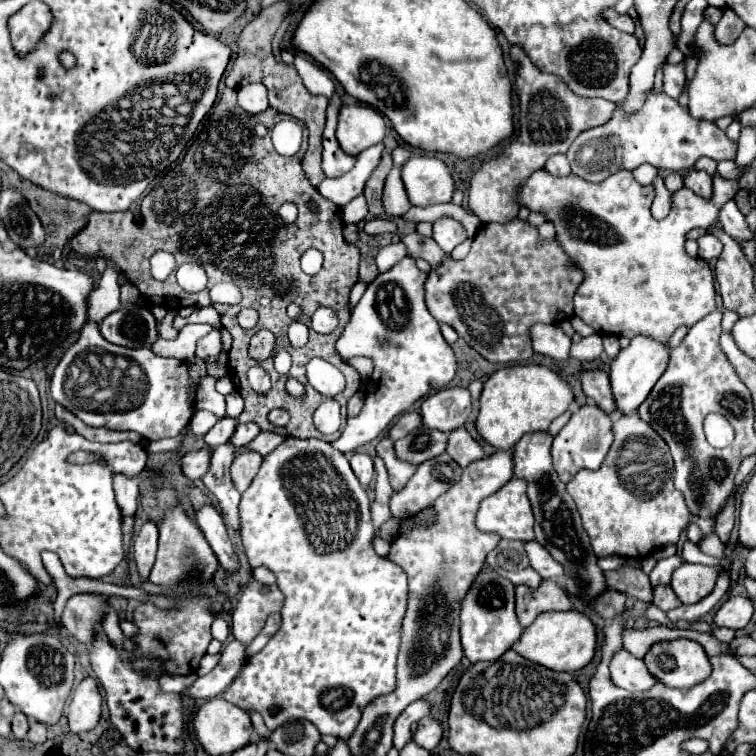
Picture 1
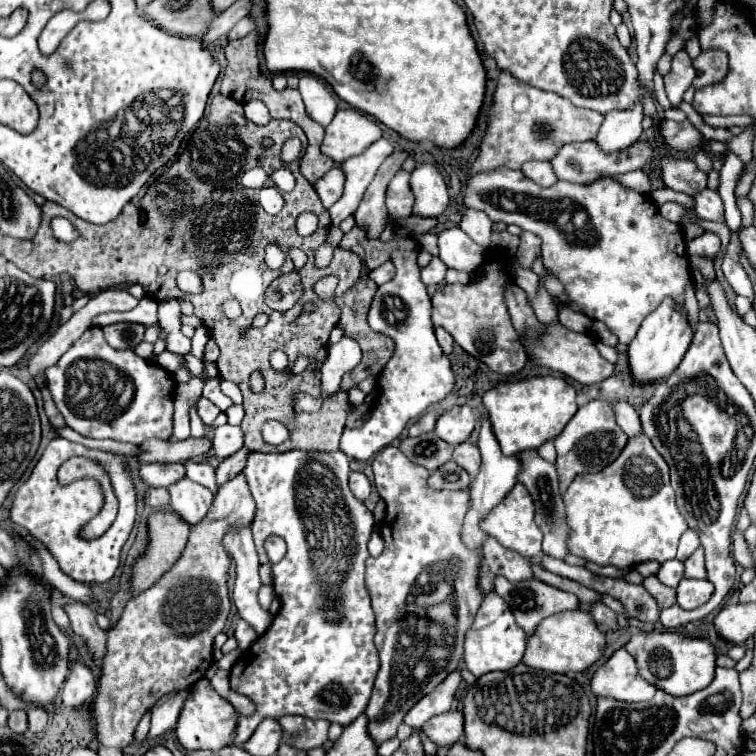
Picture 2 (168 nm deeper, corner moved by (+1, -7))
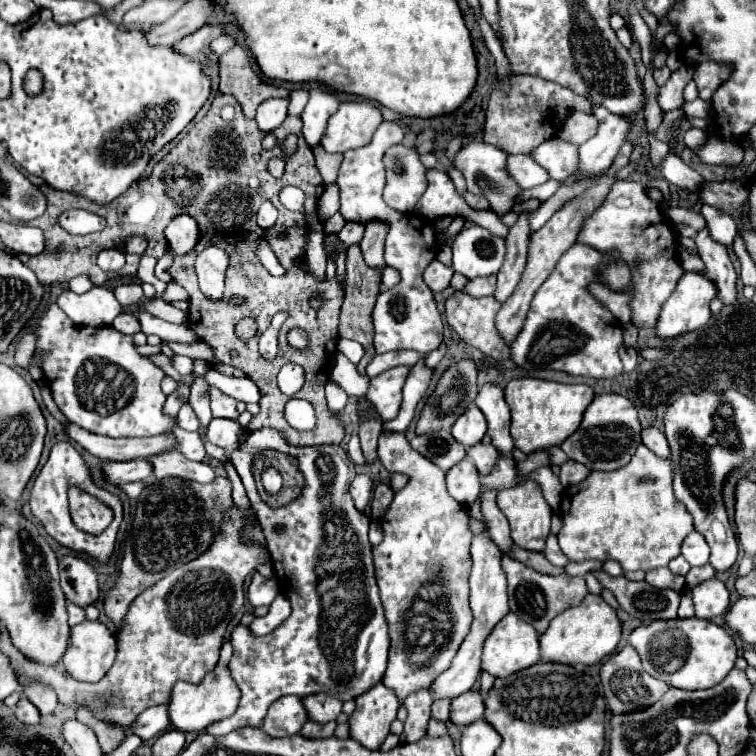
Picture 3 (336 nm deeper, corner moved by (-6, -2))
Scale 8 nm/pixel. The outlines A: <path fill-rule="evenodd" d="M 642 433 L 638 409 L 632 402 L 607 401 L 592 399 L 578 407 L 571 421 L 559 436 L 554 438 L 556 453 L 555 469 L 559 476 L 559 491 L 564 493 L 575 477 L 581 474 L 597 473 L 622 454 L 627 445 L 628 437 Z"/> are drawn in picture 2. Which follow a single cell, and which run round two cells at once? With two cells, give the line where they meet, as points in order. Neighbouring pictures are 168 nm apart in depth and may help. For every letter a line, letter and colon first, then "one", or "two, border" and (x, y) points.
A: two, border (612, 403), (611, 409), (615, 422), (627, 437)

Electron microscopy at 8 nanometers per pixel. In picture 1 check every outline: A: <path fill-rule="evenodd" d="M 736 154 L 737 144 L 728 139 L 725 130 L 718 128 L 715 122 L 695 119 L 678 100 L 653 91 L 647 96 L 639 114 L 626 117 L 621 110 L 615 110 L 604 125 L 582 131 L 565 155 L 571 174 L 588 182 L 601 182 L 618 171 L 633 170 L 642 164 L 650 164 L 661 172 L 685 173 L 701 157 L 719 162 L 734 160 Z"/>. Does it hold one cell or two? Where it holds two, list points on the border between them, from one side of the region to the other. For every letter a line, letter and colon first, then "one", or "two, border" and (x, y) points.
A: one

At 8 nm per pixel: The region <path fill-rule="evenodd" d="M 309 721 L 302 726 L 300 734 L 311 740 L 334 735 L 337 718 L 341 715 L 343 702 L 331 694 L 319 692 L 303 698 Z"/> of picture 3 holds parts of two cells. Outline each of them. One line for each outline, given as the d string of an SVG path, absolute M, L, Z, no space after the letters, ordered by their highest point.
M319 692L303 698L309 720L326 724L341 715L343 702L331 694Z
M309 720L302 726L300 734L302 734L303 737L311 738L311 740L320 740L320 738L326 738L334 735L336 726L337 720L330 721L326 724Z

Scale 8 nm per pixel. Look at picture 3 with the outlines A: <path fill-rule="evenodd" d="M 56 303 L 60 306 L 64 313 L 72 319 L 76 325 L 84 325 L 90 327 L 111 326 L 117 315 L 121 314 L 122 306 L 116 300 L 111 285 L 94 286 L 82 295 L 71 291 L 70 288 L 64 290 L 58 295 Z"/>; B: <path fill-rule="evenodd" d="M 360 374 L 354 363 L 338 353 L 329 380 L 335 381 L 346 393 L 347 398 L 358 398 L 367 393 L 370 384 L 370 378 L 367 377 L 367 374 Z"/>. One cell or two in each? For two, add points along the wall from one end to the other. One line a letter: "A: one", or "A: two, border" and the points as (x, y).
A: one
B: one

